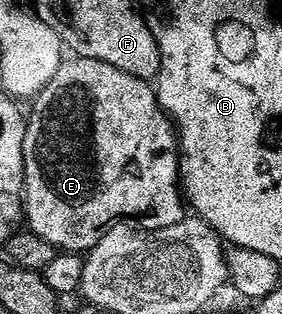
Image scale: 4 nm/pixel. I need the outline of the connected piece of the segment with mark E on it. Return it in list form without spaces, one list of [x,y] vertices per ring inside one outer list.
[[[77,55],[71,57],[71,61],[70,58],[63,60],[59,69],[52,75],[52,79],[49,79],[47,85],[33,98],[34,106],[31,107],[30,113],[28,109],[26,117],[22,212],[25,224],[30,224],[27,225],[29,232],[40,235],[40,239],[52,243],[58,251],[89,251],[113,225],[125,222],[127,219],[137,223],[142,229],[172,227],[172,223],[180,223],[183,217],[187,216],[188,209],[184,204],[183,190],[180,188],[178,135],[173,121],[162,110],[155,86],[147,78],[122,71],[120,67],[114,67],[112,63],[104,63],[95,57]]]

